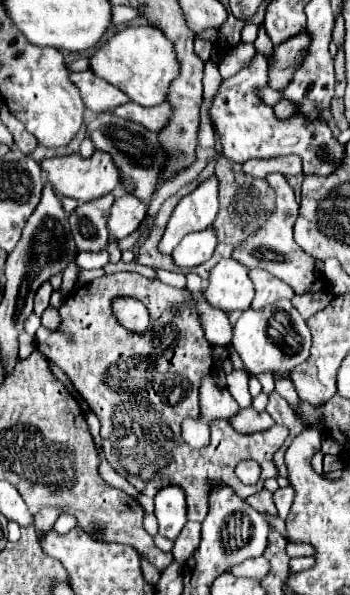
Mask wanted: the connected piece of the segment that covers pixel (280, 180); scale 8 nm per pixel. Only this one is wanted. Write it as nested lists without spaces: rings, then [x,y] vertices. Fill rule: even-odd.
[[[267,174],[265,180],[275,188],[275,194],[277,194],[275,210],[271,212],[271,218],[257,232],[253,232],[243,244],[239,244],[233,250],[233,260],[241,262],[249,270],[263,268],[263,270],[275,274],[277,278],[285,280],[295,290],[295,294],[305,294],[315,284],[315,258],[309,258],[309,254],[305,254],[293,240],[293,224],[299,214],[299,204],[295,200],[295,192],[287,184],[283,174]],[[255,248],[265,248],[265,250],[255,250]]]

